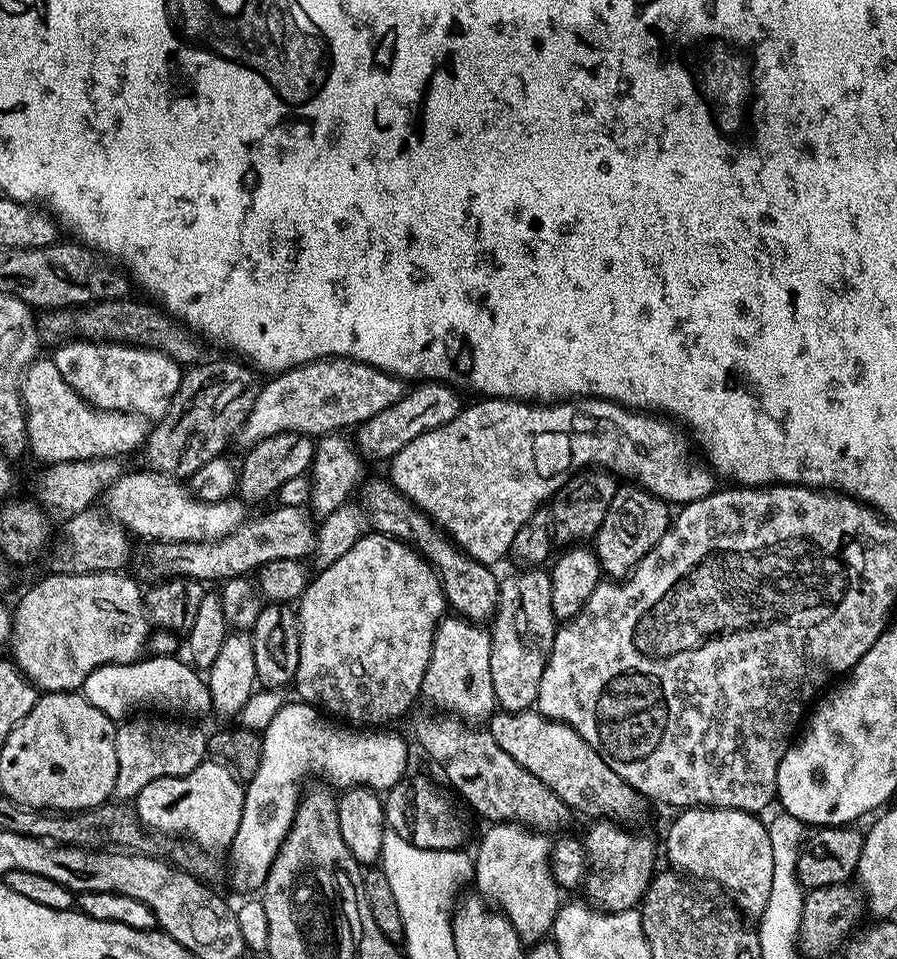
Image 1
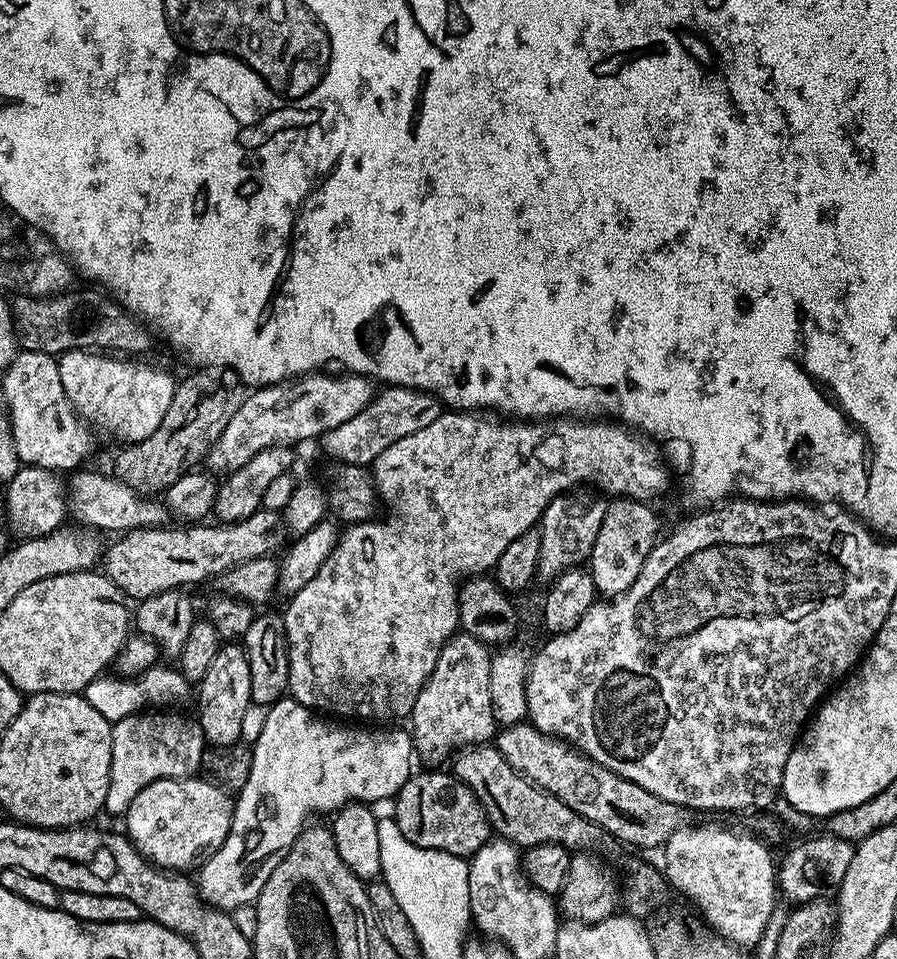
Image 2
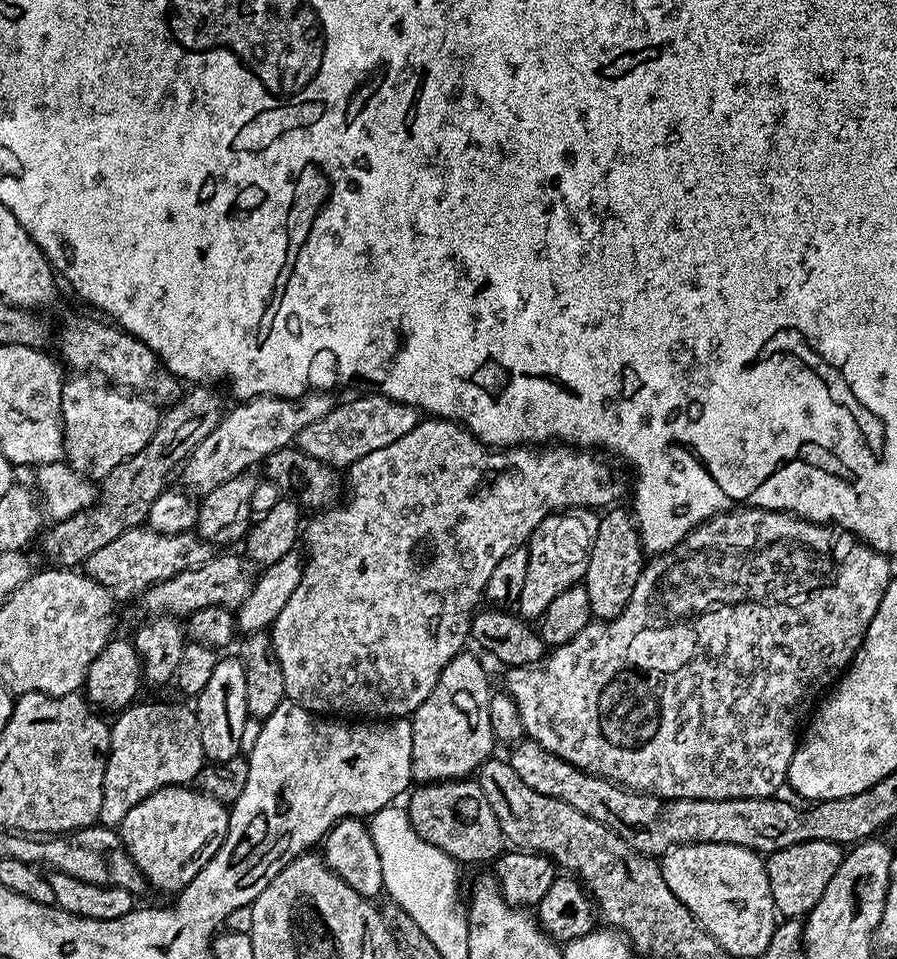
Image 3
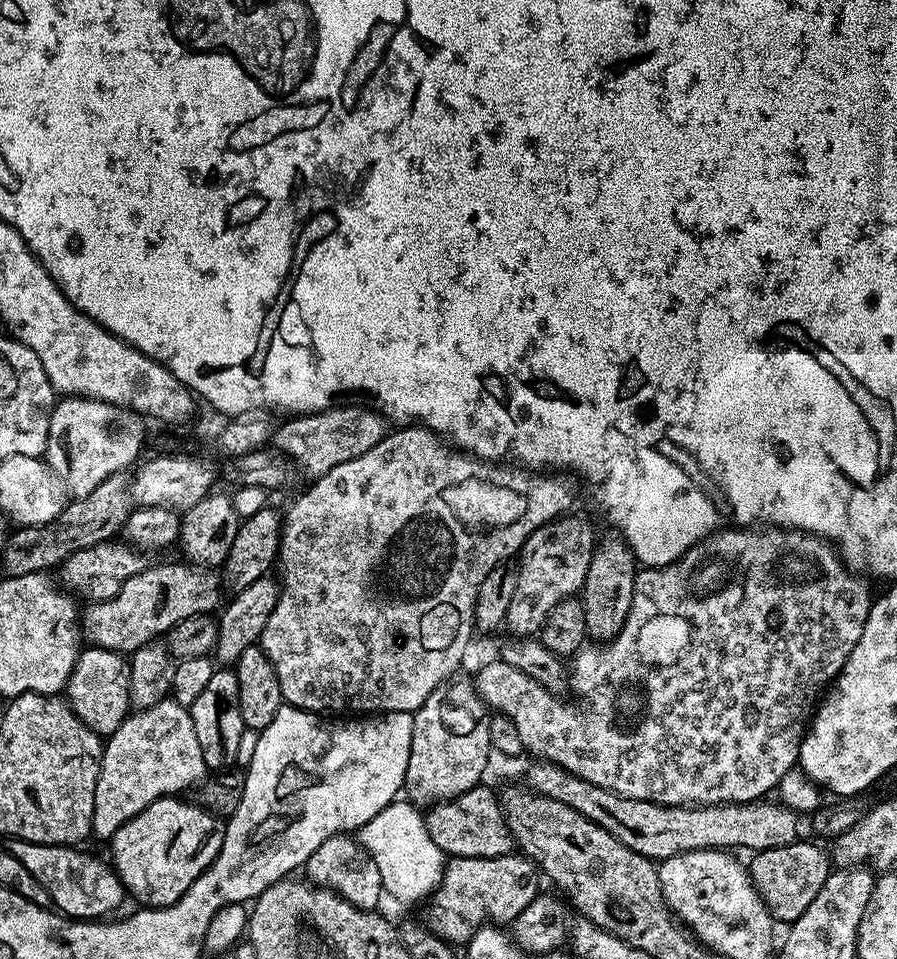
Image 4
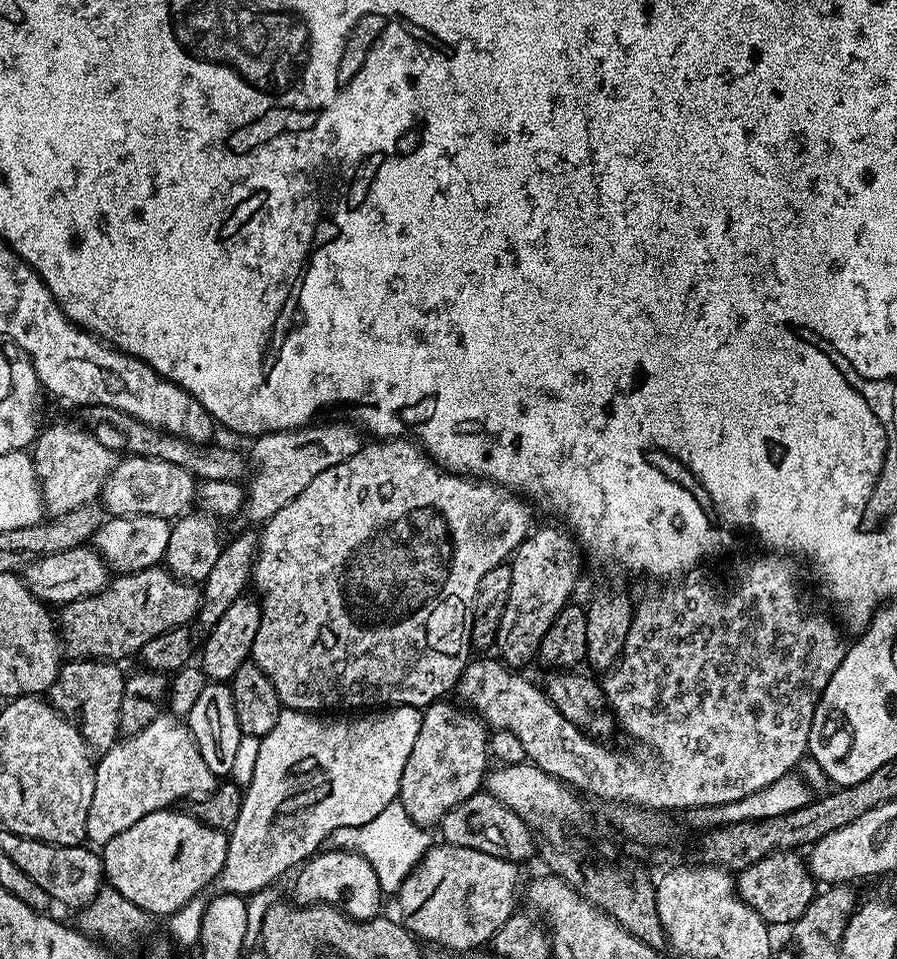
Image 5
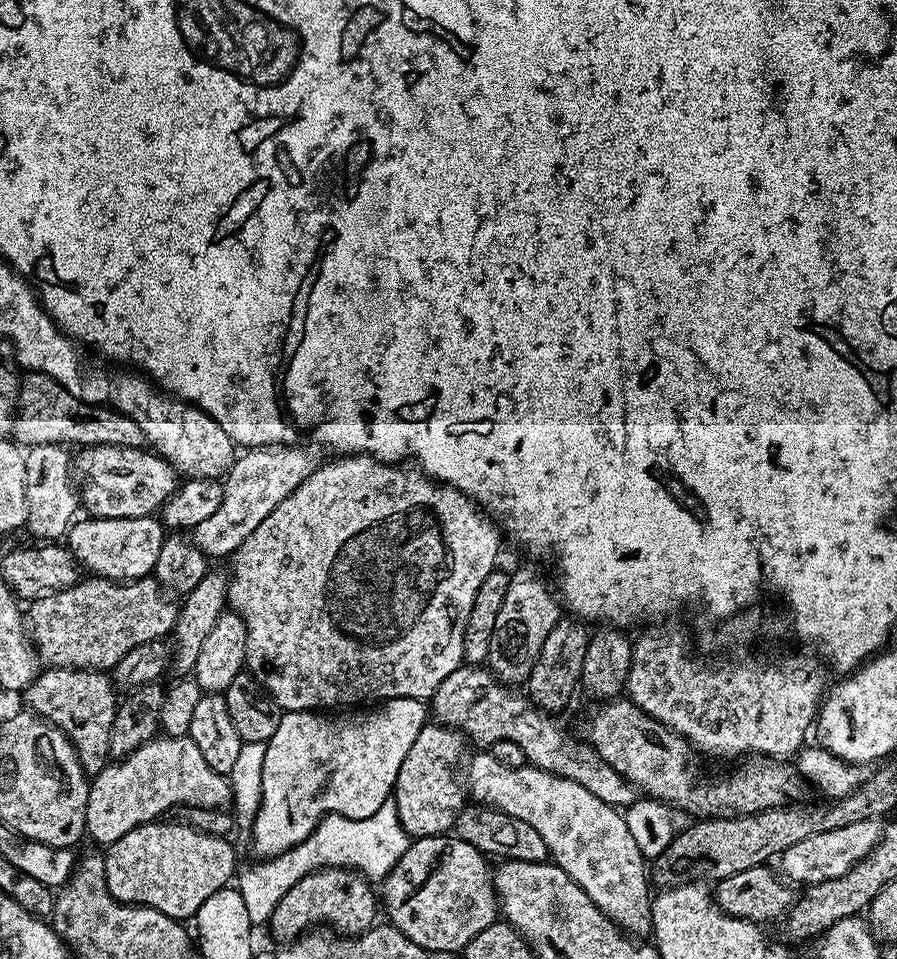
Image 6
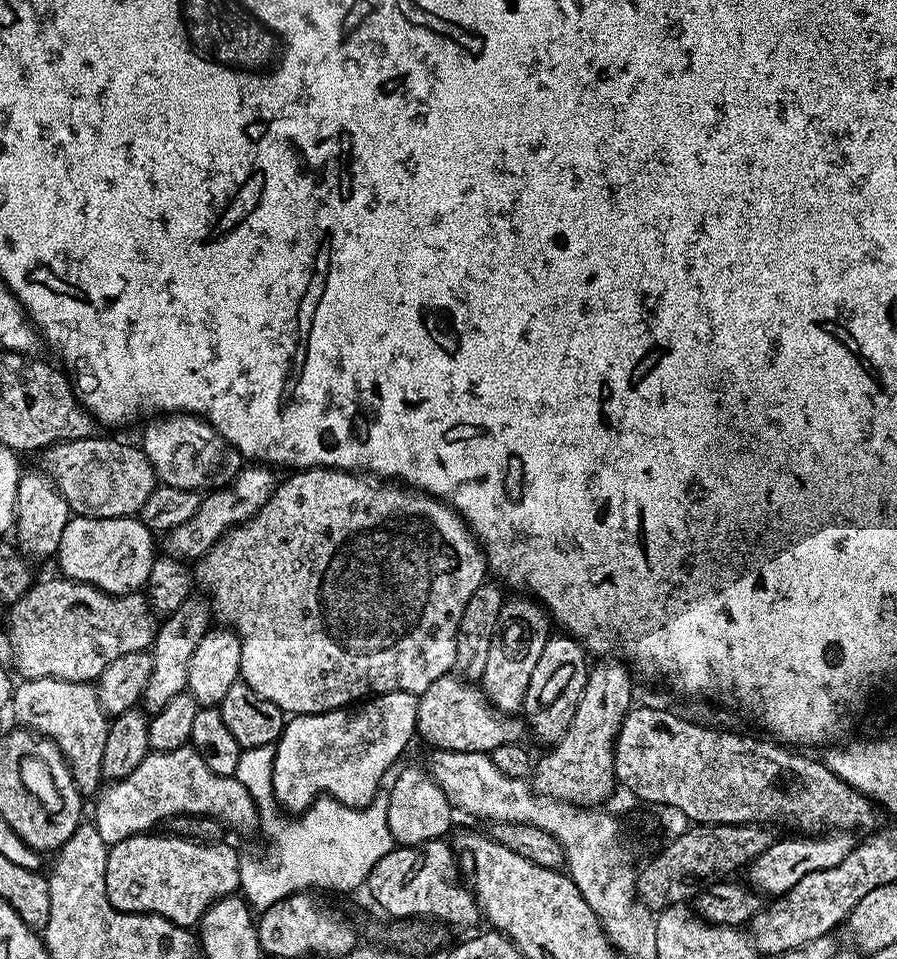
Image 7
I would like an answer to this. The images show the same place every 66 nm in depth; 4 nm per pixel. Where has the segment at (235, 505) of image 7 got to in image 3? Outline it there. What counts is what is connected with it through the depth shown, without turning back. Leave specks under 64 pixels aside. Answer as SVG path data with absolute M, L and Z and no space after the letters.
M383 394L375 395L364 396L353 404L344 404L333 412L325 411L296 433L295 443L308 456L313 456L334 469L344 470L354 462L366 458L366 454L394 442L402 434L409 432L414 423L414 417L411 416L413 413L405 405L389 400Z

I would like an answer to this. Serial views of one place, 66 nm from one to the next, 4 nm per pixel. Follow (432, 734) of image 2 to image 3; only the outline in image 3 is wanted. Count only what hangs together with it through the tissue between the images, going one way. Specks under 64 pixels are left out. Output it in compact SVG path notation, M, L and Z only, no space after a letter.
M467 650L458 652L440 671L434 690L411 717L413 781L435 784L471 777L495 752L496 739L490 722L493 698L479 660Z

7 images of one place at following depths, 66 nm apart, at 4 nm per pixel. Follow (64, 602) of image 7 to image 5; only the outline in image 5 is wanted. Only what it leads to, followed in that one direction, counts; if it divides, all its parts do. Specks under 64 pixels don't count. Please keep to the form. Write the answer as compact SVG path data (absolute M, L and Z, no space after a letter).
M163 566L117 575L98 594L59 609L63 647L69 648L73 657L89 660L120 662L123 656L135 657L156 635L191 625L200 611L201 595L195 583L179 580Z

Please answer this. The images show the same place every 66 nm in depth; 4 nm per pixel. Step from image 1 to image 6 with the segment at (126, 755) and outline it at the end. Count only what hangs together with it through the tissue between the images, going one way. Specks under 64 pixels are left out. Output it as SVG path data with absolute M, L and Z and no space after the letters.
M160 734L123 760L107 763L100 773L91 777L84 826L89 837L107 846L138 826L159 821L179 804L207 808L231 805L232 786L225 773L206 766L206 758L202 758L191 736Z

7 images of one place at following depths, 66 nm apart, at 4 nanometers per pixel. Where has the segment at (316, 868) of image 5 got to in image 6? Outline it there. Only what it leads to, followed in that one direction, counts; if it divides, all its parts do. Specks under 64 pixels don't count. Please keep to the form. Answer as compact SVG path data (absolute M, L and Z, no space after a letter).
M320 868L306 874L274 906L270 929L280 942L291 942L317 926L331 926L345 936L358 936L377 923L378 896L372 893L373 885L350 868Z

